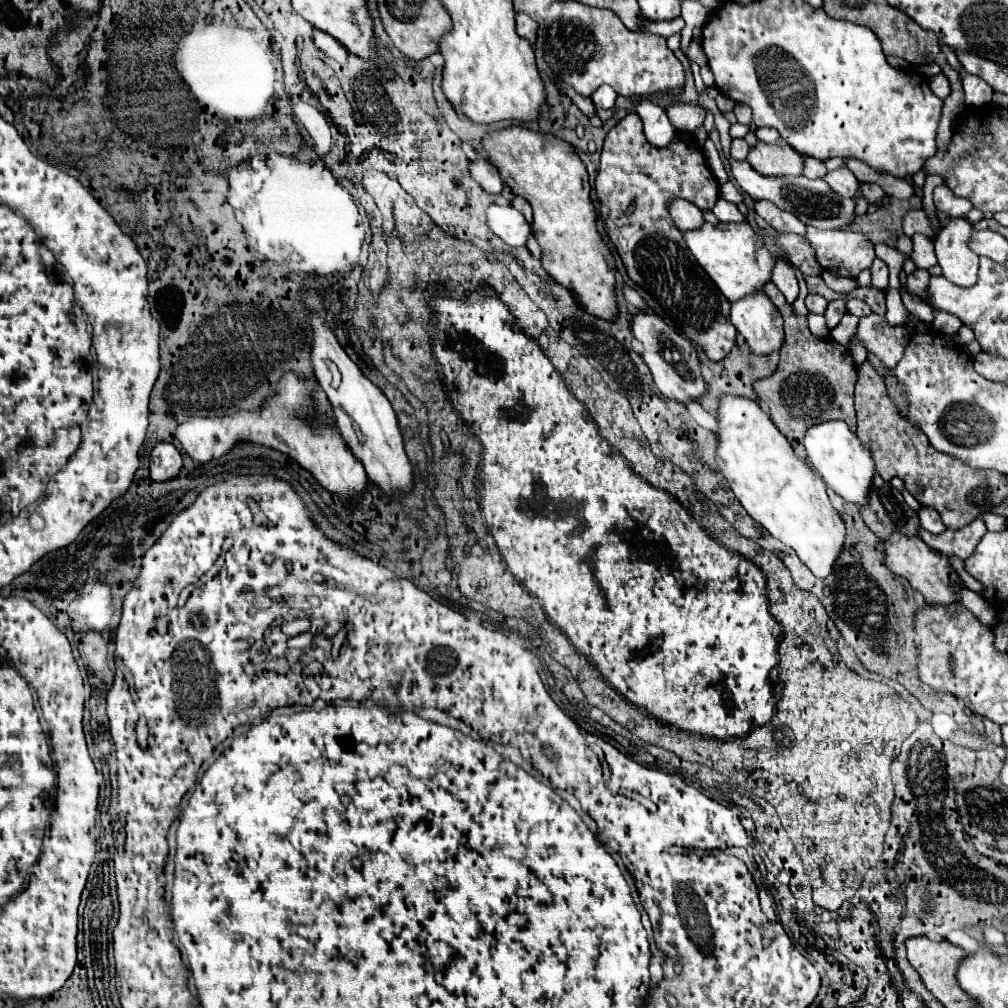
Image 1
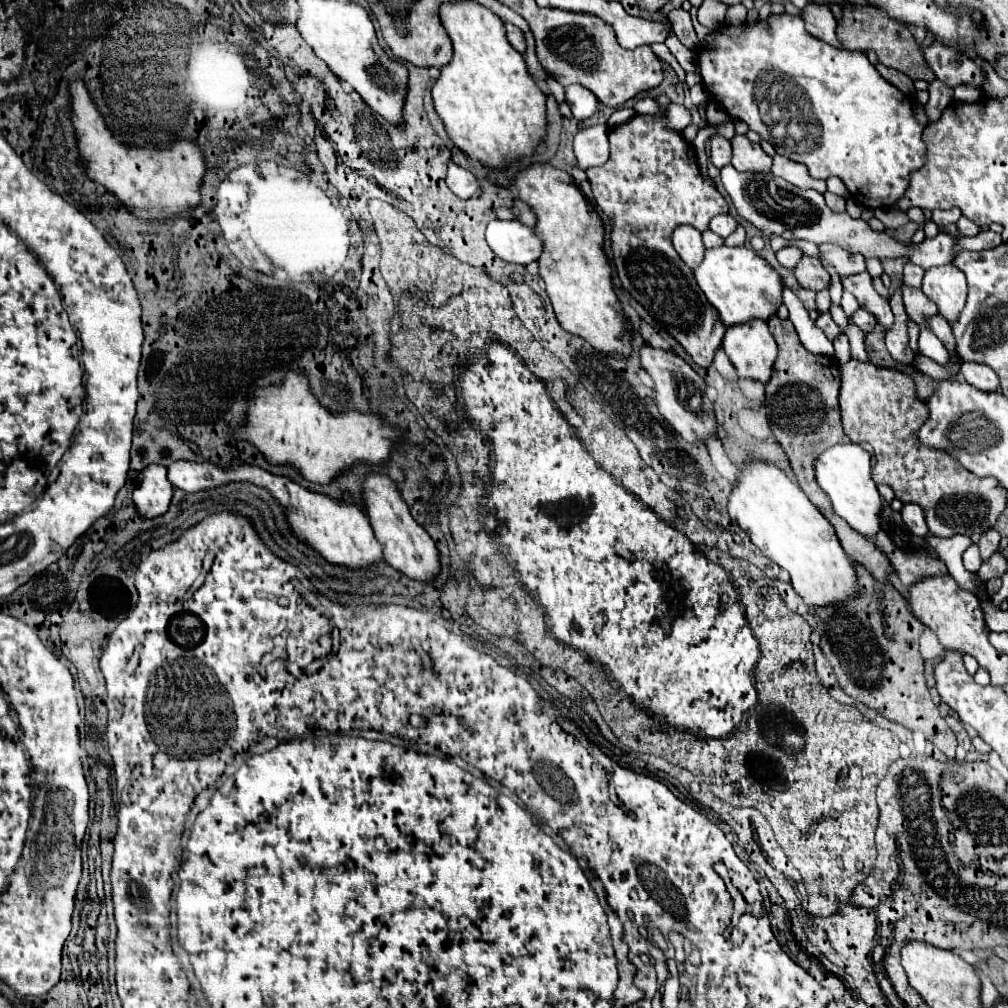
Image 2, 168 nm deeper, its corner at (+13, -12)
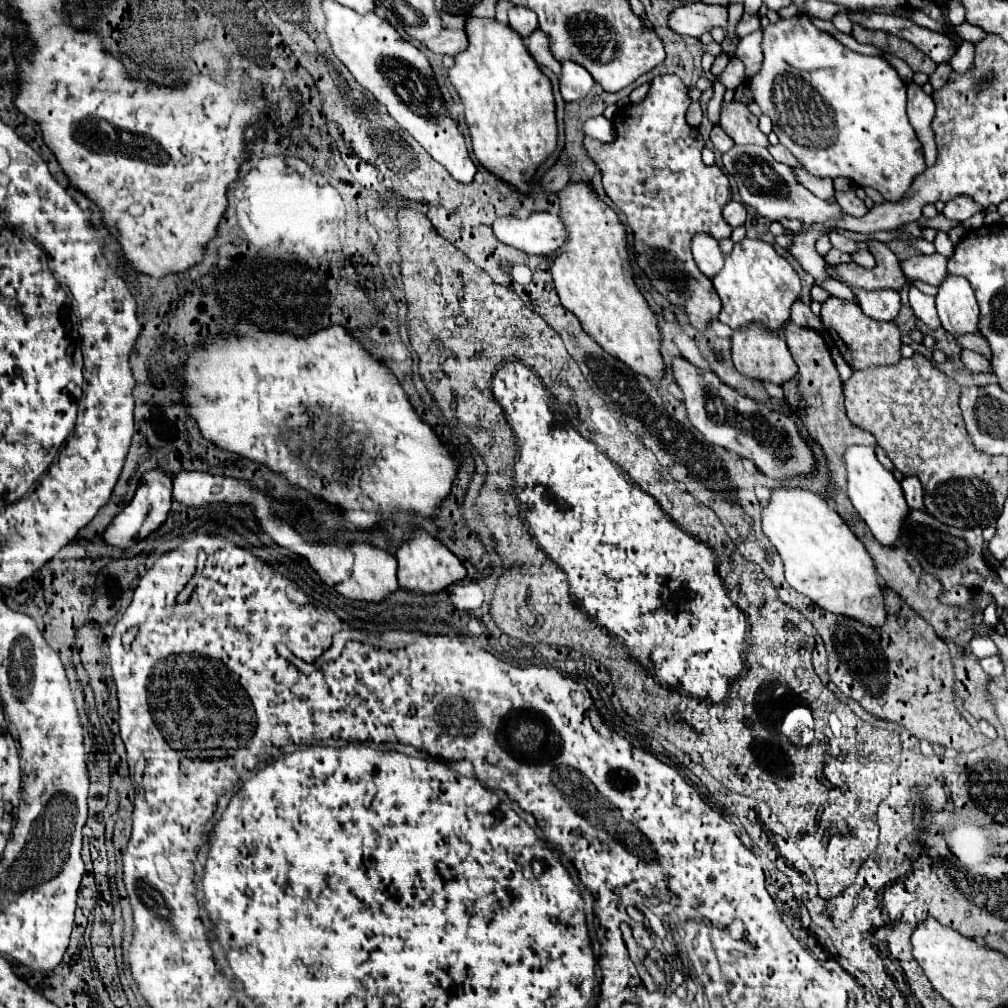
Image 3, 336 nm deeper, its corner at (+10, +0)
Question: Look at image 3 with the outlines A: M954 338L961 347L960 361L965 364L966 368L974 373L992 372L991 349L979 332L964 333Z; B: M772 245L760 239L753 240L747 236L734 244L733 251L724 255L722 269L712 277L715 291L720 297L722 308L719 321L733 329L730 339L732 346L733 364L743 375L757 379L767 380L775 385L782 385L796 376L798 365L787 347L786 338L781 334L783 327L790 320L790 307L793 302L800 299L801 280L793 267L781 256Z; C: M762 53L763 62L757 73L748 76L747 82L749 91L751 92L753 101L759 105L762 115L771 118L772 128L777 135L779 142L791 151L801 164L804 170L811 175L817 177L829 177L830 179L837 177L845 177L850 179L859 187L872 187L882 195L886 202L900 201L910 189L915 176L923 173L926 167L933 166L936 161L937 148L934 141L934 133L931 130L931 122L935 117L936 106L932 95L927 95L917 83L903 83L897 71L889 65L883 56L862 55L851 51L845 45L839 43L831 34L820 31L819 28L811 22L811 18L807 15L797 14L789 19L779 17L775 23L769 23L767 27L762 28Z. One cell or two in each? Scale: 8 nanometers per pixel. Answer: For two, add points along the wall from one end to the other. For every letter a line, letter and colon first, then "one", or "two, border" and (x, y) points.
A: two, border (961, 350), (967, 348), (981, 352), (989, 360)
B: two, border (734, 330), (749, 322), (760, 321), (780, 333)
C: two, border (906, 85), (905, 112), (922, 146), (923, 158), (927, 166)

